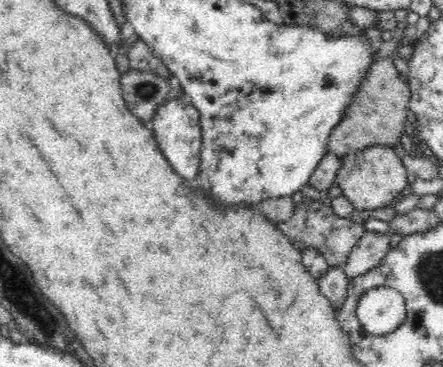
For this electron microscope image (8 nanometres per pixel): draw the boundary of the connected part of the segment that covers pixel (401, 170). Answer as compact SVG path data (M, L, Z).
M373 145L362 152L347 153L343 157L343 167L337 175L337 183L342 194L354 205L357 216L394 204L395 197L399 197L401 192L408 191L411 180L411 173L397 153L385 145Z

